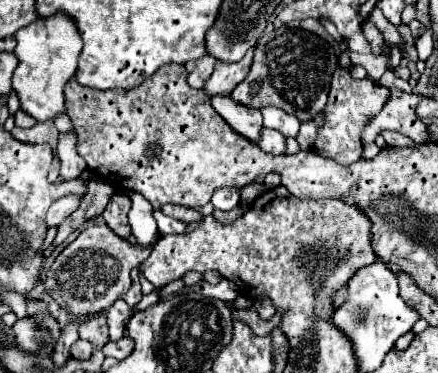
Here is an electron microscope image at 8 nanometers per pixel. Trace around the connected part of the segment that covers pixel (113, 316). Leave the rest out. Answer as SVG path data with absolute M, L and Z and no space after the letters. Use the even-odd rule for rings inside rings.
M123 299L115 301L115 305L111 305L111 309L107 311L109 341L117 341L117 339L121 339L121 337L125 335L123 325L125 325L125 321L131 317L131 311L133 311L133 309L131 309Z

